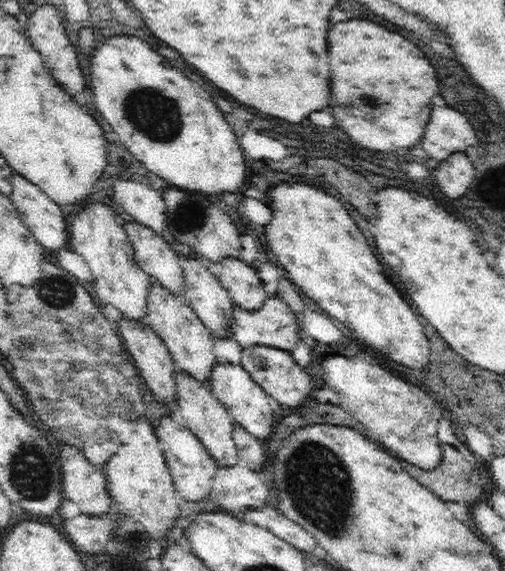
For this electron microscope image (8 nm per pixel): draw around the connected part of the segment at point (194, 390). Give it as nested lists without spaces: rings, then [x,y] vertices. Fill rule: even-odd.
[[[185,372],[176,373],[175,383],[178,408],[187,422],[187,428],[198,437],[219,466],[233,467],[240,463],[238,448],[232,435],[236,421],[233,420],[227,408],[218,399],[215,399],[210,385],[199,383]]]

